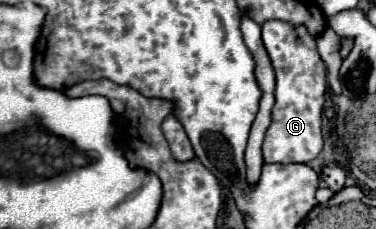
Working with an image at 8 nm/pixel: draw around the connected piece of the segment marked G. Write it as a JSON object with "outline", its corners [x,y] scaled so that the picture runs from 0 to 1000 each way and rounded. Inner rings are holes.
{"outline":[[[707,92],[697,179],[734,310],[734,450],[723,537],[697,624],[702,712],[824,712],[856,659],[856,476],[867,441],[867,284],[840,214],[840,170],[809,109]]]}

